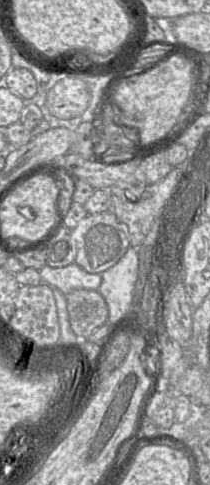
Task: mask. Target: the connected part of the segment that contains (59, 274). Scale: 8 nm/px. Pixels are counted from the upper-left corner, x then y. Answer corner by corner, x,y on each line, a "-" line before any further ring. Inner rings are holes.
75,262
61,268
46,265
39,273
43,284
57,287
64,295
77,289
97,291
102,283
101,274
88,273

